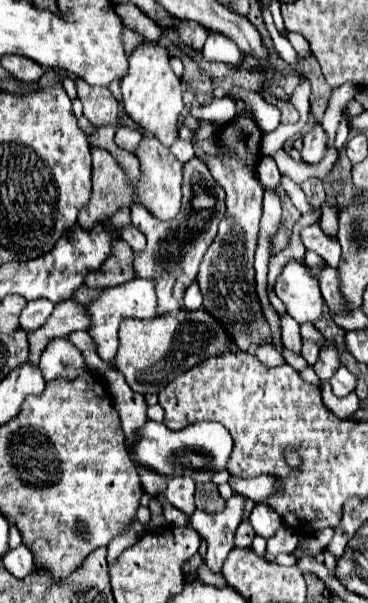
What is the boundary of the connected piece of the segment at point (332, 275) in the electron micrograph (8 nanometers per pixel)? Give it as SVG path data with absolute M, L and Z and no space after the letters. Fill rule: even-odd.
M305 261L303 265L307 267L307 271L311 271L311 275L315 275L319 279L319 287L321 287L321 295L325 299L325 303L329 305L329 309L335 311L347 311L343 305L343 297L339 291L339 277L337 277L337 269L331 267L323 267L323 265L315 265L309 267Z

